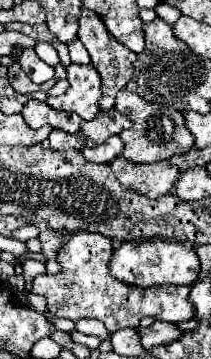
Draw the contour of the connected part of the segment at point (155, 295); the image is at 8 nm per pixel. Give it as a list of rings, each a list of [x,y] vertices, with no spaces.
[[[76,232],[60,250],[56,256],[56,262],[62,266],[58,274],[44,274],[36,276],[32,282],[32,292],[42,294],[48,300],[48,310],[58,318],[70,318],[70,320],[82,320],[82,318],[98,318],[104,322],[104,326],[110,332],[122,330],[122,328],[136,328],[138,322],[144,316],[152,316],[162,322],[182,322],[194,318],[194,308],[188,302],[190,286],[152,286],[152,288],[138,288],[124,284],[116,280],[110,274],[110,258],[112,258],[112,244],[108,236],[102,234],[90,234],[90,232]]]

